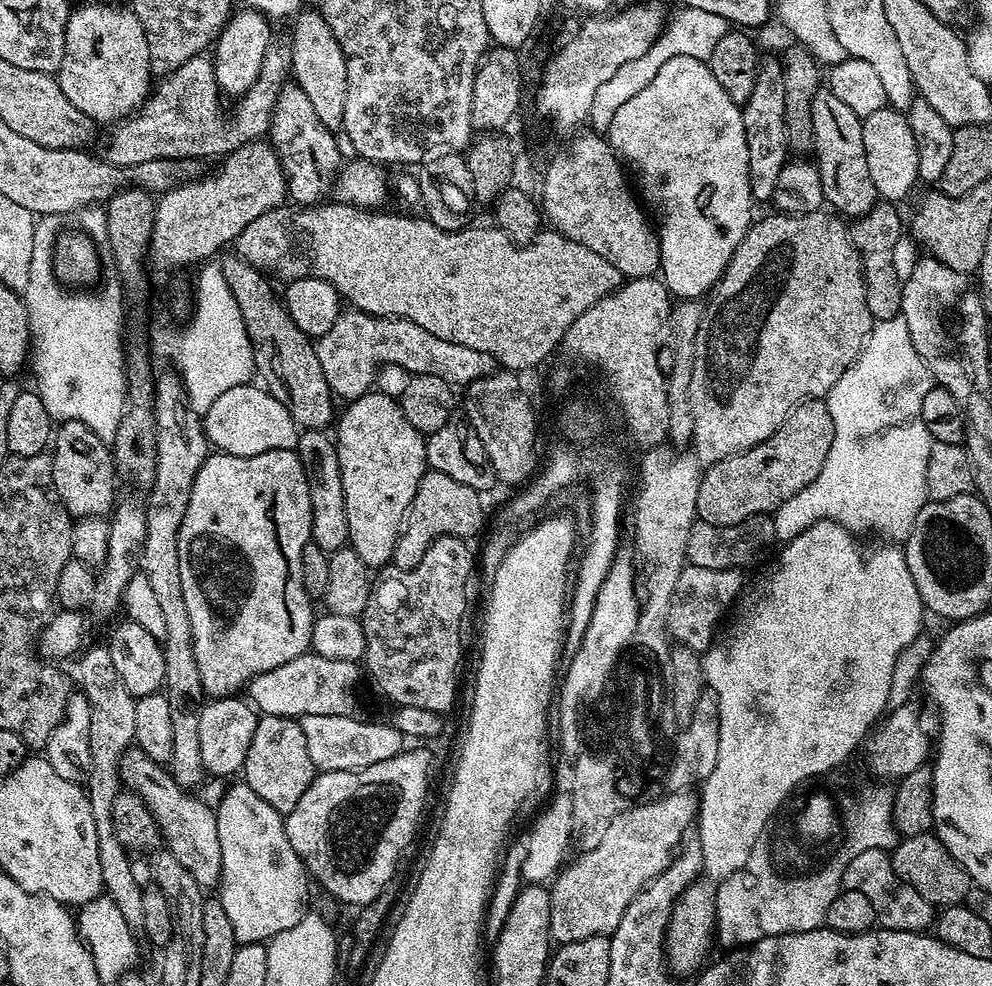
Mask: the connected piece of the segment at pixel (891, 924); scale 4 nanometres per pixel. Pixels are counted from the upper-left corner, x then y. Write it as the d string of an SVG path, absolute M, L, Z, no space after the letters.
M883 848L862 850L854 858L846 861L842 874L843 890L858 890L874 906L874 914L879 927L898 930L899 932L927 933L933 927L938 915L937 909L910 882L897 874L892 865L892 857Z

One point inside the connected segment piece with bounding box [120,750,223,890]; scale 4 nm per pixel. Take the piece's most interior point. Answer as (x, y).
(189, 828)

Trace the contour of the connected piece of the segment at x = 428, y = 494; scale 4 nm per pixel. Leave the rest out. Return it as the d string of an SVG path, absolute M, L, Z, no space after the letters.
M425 471L422 482L418 482L418 490L414 494L414 502L408 507L408 515L400 530L400 537L394 546L392 564L402 570L411 570L422 562L422 554L430 550L430 546L443 536L463 536L473 538L485 527L484 504L481 493L470 486L462 486L462 482L454 482L450 474Z

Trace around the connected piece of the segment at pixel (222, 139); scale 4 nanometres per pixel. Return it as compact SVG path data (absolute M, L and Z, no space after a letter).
M273 38L270 46L266 46L266 54L262 58L262 70L258 86L252 88L244 96L235 101L236 109L227 116L220 109L222 93L216 81L216 65L207 55L201 54L190 58L190 62L182 62L178 70L159 77L160 85L151 89L150 95L138 111L131 118L117 123L108 140L108 149L102 152L103 159L110 164L117 164L120 168L129 168L138 162L150 162L151 160L199 160L204 156L227 157L229 152L238 150L244 144L250 144L254 140L267 137L274 114L275 103L278 102L279 92L285 84L289 83L292 71L292 41L291 39Z

